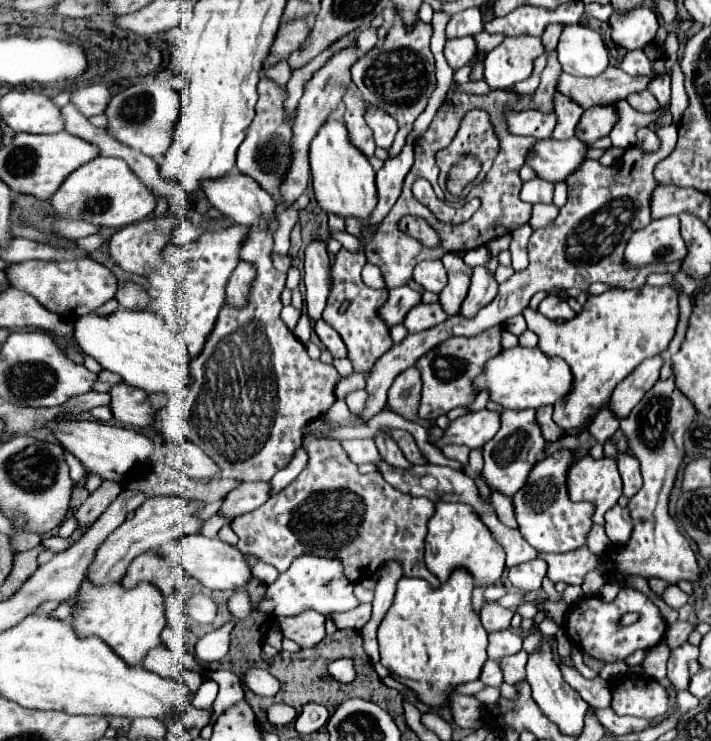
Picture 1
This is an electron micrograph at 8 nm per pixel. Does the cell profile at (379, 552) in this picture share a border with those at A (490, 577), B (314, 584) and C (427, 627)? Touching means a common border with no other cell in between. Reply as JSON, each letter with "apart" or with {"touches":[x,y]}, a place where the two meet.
{"A":{"touches":[424,547]},"B":{"touches":[322,555]},"C":{"touches":[423,580]}}

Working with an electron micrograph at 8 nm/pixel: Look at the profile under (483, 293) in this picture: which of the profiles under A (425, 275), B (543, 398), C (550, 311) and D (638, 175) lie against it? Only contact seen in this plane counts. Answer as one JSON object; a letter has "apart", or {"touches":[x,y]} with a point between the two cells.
{"A":"apart","B":"apart","C":"apart","D":{"touches":[483,307]}}

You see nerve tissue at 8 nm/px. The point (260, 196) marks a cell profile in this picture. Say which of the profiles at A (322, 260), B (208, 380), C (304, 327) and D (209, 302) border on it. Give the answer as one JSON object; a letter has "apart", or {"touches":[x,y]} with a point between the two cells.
{"A":"apart","B":{"touches":[266,227]},"C":"apart","D":{"touches":[242,224]}}

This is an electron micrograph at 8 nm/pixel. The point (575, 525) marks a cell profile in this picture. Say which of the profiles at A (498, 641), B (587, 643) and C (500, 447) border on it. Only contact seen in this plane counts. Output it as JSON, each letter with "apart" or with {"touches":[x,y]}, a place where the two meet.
{"A":"apart","B":"apart","C":{"touches":[528,474]}}

